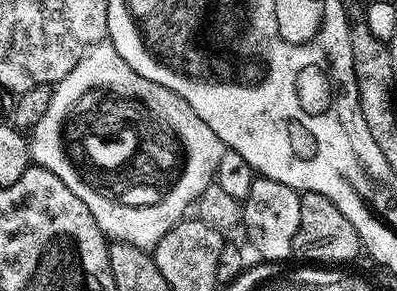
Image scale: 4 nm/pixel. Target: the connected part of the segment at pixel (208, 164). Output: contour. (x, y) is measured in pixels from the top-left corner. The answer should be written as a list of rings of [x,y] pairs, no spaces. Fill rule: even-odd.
[[[108,41],[98,43],[78,62],[76,69],[68,73],[68,77],[53,84],[48,109],[44,109],[40,121],[29,132],[28,142],[33,162],[56,173],[56,177],[60,177],[60,181],[64,181],[64,185],[68,185],[68,189],[72,189],[72,193],[76,193],[76,197],[80,197],[80,201],[88,205],[103,235],[143,249],[152,249],[158,244],[160,237],[168,233],[168,229],[172,229],[183,219],[189,212],[186,210],[189,207],[191,210],[197,204],[200,193],[204,193],[204,189],[215,182],[216,165],[220,165],[220,157],[228,149],[220,141],[220,137],[216,137],[216,133],[212,133],[212,129],[208,129],[208,125],[204,125],[204,121],[196,117],[196,109],[192,109],[192,105],[184,101],[184,97],[172,93],[172,89],[164,89],[164,85],[156,85],[156,81],[148,81],[148,77],[140,77],[140,73],[136,73],[136,69],[132,69],[132,65],[128,65],[128,61],[124,61],[124,57],[120,57],[120,53],[116,53],[116,49]],[[95,89],[113,93],[123,99],[135,100],[149,107],[177,135],[184,152],[184,162],[178,178],[165,188],[163,195],[166,196],[163,199],[158,199],[155,203],[142,203],[139,207],[121,203],[118,200],[121,198],[105,195],[88,185],[70,163],[66,156],[66,144],[62,141],[63,126],[80,97]]]

